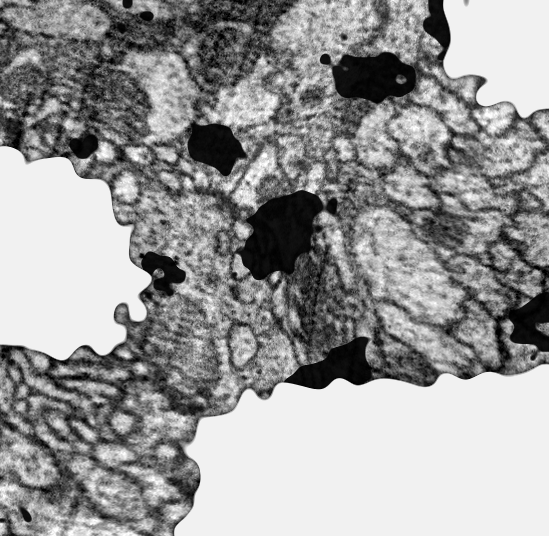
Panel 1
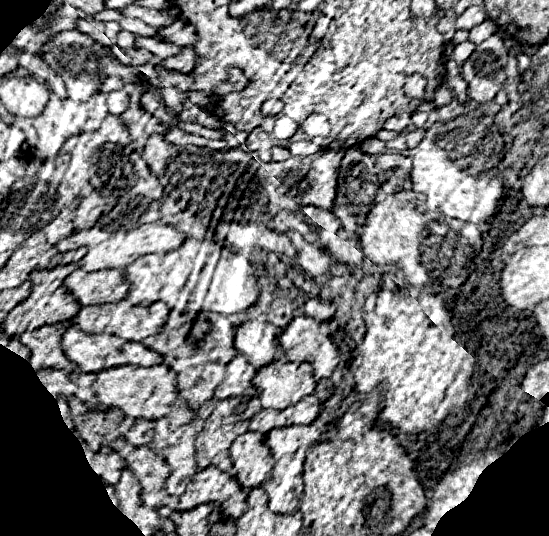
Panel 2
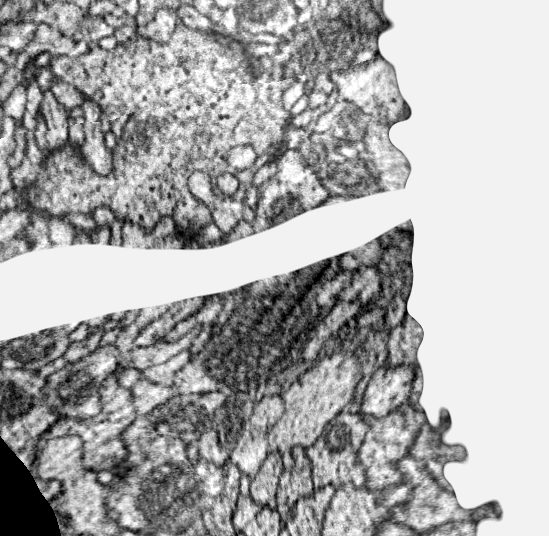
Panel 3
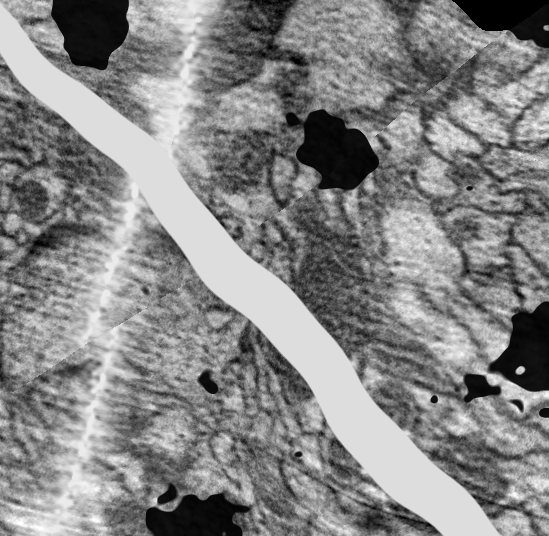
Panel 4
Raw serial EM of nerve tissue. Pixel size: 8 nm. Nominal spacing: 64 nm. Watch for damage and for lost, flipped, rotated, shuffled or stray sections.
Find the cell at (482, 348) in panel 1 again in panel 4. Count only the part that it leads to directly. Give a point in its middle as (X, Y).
(496, 340)

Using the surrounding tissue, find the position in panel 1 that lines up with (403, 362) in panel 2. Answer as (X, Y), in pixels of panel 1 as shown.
(339, 50)

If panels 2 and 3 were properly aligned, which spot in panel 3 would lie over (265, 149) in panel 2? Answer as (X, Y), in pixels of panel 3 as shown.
(241, 213)

